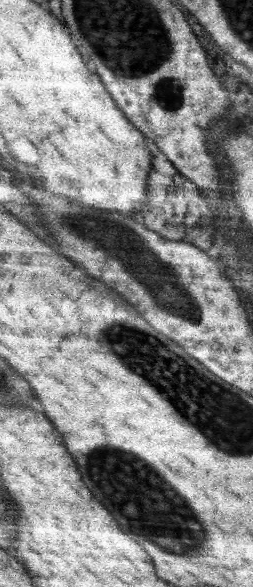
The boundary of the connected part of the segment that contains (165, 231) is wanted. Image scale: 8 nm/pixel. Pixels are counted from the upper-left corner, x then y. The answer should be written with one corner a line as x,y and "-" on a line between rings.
151,169
149,173
149,199
143,209
143,225
153,229
165,239
181,241
185,235
185,191
179,175
163,175

